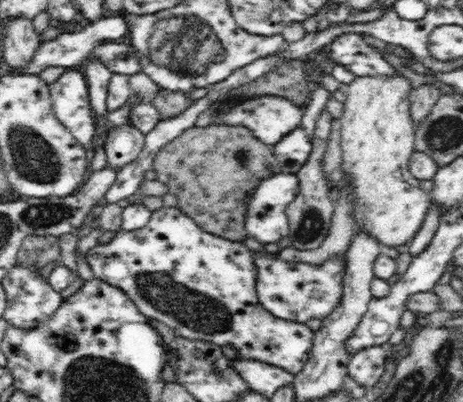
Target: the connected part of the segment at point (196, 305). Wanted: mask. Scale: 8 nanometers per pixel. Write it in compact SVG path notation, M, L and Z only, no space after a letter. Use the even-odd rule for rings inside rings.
M165 207L152 212L148 224L141 229L134 229L133 231L119 230L114 237L106 244L97 244L91 248L85 256L85 261L90 265L94 277L106 281L109 285L120 289L125 295L137 306L137 309L146 315L152 322L161 321L167 327L170 327L176 337L183 337L191 341L210 341L215 345L231 345L237 349L238 354L243 359L250 359L251 361L260 361L261 363L276 366L293 373L294 375L300 373L309 359L312 350L314 332L305 324L295 323L294 321L281 320L275 317L269 311L263 308L257 292L255 291L255 283L257 281L257 268L253 264L253 252L243 244L243 242L217 237L212 233L207 233L201 230L193 218L183 213L177 207Z

